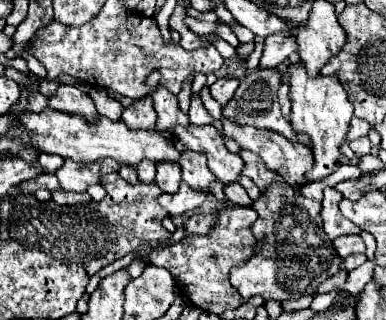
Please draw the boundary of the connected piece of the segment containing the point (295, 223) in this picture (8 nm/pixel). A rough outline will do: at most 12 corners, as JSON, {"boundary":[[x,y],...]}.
{"boundary":[[273,182],[257,250],[229,272],[241,302],[313,294],[341,258],[321,202]]}

